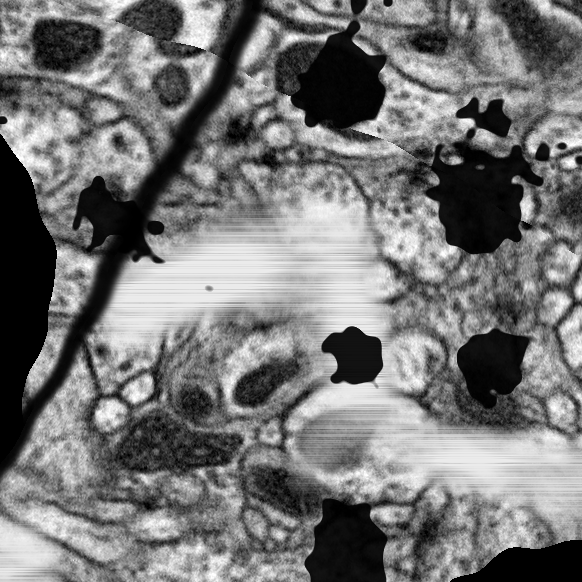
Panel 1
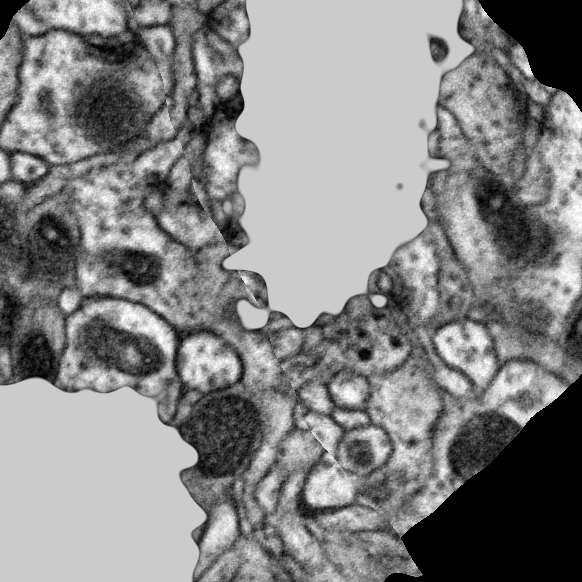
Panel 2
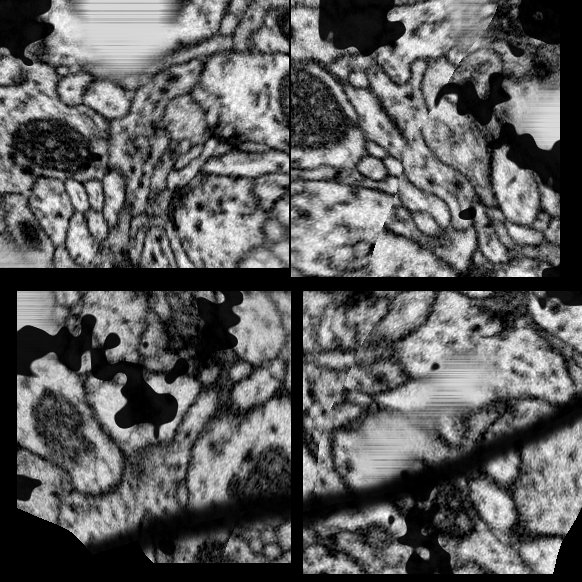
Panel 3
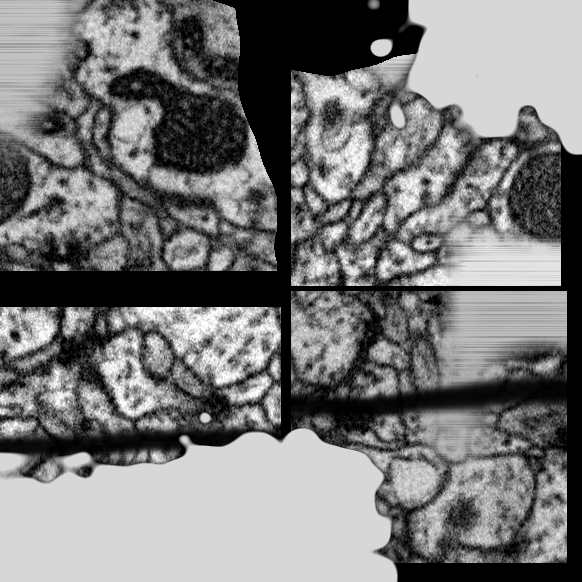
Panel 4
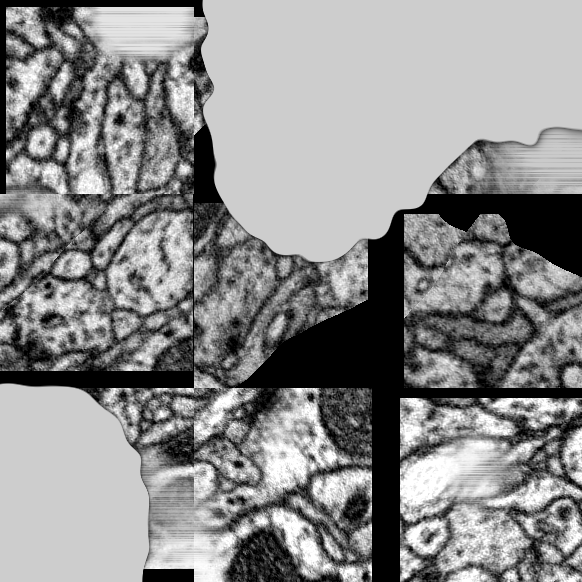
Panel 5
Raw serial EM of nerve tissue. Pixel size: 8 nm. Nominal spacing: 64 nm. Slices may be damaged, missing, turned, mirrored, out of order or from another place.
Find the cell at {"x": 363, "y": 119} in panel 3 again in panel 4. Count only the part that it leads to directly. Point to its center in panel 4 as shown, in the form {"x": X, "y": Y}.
{"x": 485, "y": 168}

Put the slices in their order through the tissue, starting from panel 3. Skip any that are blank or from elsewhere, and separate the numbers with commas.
3, 4, 5, 1, 2

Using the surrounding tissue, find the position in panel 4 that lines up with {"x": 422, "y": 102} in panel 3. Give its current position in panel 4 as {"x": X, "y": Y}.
{"x": 440, "y": 147}

